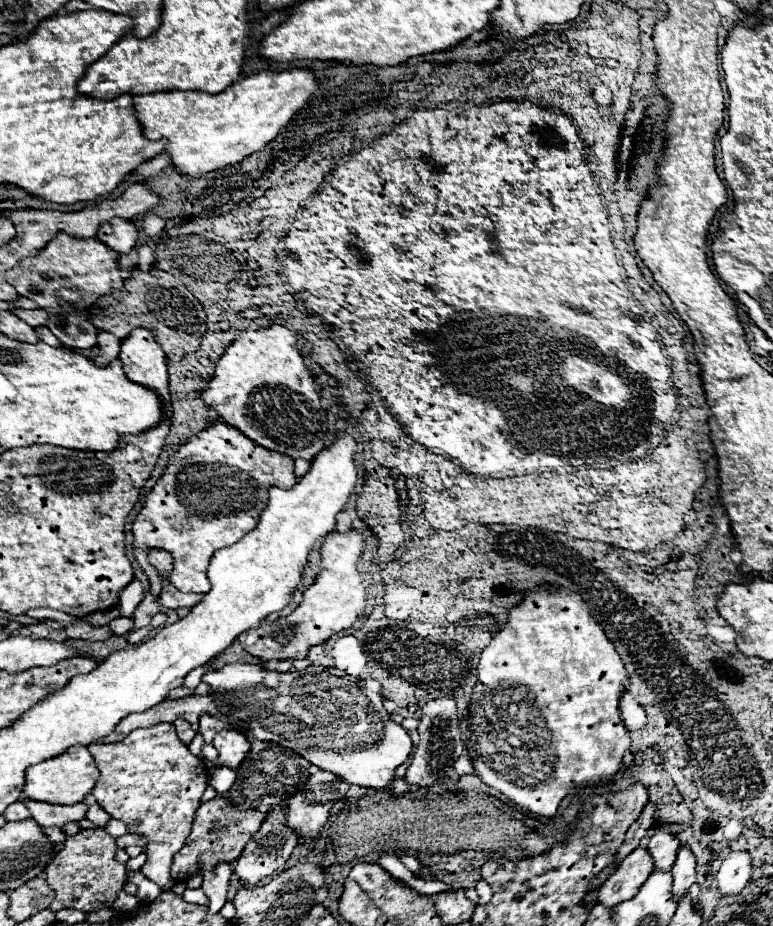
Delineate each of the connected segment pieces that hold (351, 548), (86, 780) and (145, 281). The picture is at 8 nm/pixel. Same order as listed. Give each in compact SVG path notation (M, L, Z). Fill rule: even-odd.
M345 532L345 534L327 534L321 546L321 570L315 582L305 588L303 600L297 610L285 618L277 620L263 620L259 628L251 628L239 636L241 646L255 658L269 662L269 660L301 660L307 656L311 646L323 644L331 638L331 634L353 626L359 618L365 600L367 588L363 584L361 574L357 572L357 560L363 552L363 538L359 532Z
M73 746L57 758L31 766L27 770L27 782L23 788L23 796L49 802L49 804L77 804L77 802L83 802L85 796L93 790L97 778L99 778L99 770L89 750L85 746Z
M135 268L131 272L131 278L125 282L125 296L119 298L121 302L111 302L107 306L105 318L105 302L99 302L93 310L91 322L97 330L105 330L115 334L119 340L125 340L133 328L147 328L155 336L157 344L165 352L167 360L179 362L187 354L197 352L203 340L203 334L207 332L207 316L199 300L169 272L151 268L149 272L143 272Z

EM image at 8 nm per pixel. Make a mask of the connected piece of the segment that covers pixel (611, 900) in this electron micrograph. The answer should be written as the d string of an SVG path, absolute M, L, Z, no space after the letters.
M635 848L599 888L599 904L615 906L619 902L629 900L631 896L635 896L635 892L639 892L651 872L653 860L647 848Z

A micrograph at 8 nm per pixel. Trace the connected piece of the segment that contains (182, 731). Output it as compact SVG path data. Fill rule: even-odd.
M179 718L179 720L175 720L173 724L175 724L175 728L177 728L177 736L179 736L185 744L189 744L189 742L195 738L195 730L191 728L191 724L189 724L187 720Z

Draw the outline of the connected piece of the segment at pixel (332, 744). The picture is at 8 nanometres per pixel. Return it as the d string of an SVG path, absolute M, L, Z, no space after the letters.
M225 664L219 670L207 670L203 674L203 682L209 686L209 696L217 702L217 708L223 708L223 702L233 702L233 710L229 712L231 720L219 720L211 714L199 716L199 732L205 736L209 744L217 732L235 728L239 732L249 730L251 738L261 742L273 742L285 746L305 760L315 764L321 770L329 770L337 774L341 780L349 784L359 784L365 788L387 788L393 784L395 770L411 756L413 742L399 726L389 718L389 712L383 708L383 700L375 692L367 692L359 678L353 678L337 668L323 668L323 666L309 666L303 672L269 672L261 668L261 664Z

